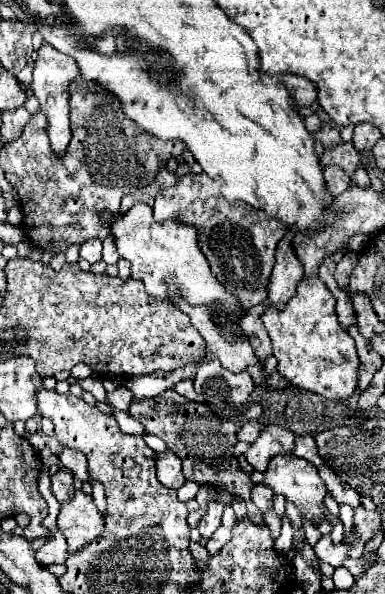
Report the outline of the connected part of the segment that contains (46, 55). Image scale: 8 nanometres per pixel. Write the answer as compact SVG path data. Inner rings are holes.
M42 44L38 50L38 58L34 62L32 82L30 90L40 102L40 112L46 116L46 132L50 138L50 148L56 158L62 158L66 154L68 142L70 142L70 106L68 106L68 86L78 76L78 66L70 56L64 56L62 52L54 50L50 44Z

